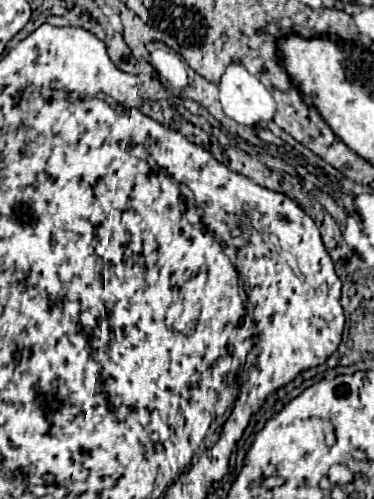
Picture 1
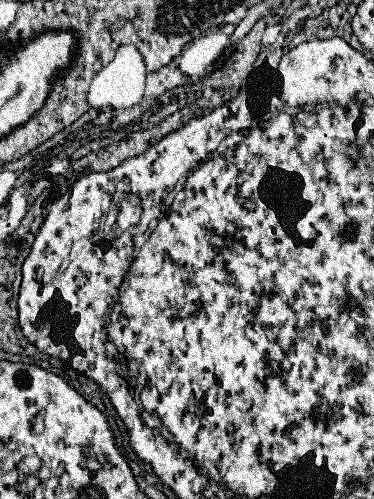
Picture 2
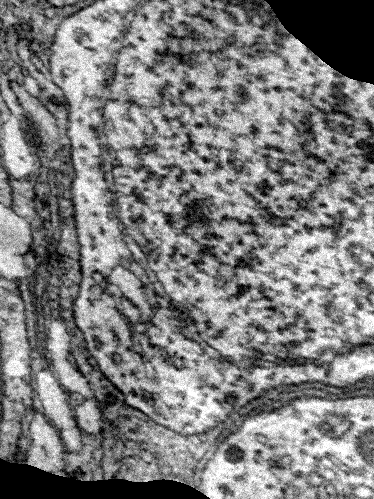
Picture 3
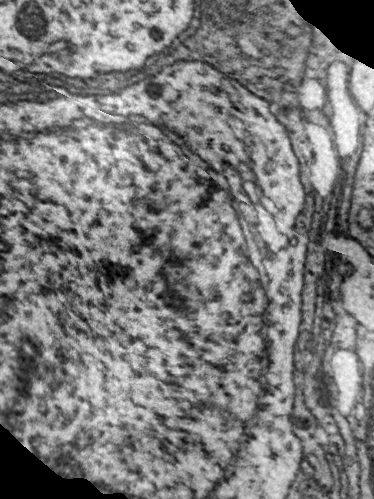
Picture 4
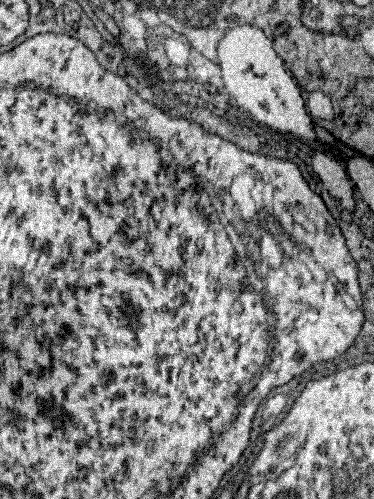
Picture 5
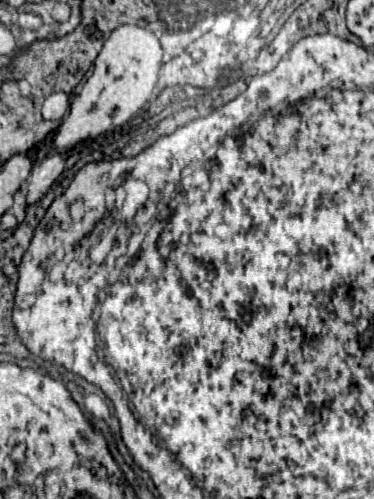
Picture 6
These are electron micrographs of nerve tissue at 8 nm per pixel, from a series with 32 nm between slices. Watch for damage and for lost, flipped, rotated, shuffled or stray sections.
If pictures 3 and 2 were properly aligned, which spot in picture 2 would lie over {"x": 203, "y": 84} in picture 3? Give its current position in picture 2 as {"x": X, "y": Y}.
{"x": 343, "y": 193}

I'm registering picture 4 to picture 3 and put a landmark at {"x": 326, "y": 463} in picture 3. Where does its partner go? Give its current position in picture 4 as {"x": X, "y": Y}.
{"x": 76, "y": 13}

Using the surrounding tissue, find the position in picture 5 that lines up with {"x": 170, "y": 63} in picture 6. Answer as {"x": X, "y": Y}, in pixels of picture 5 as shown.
{"x": 204, "y": 58}

